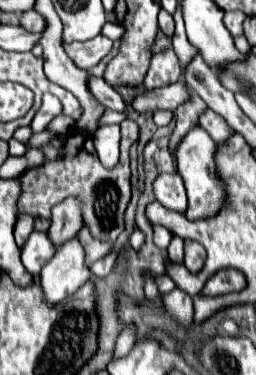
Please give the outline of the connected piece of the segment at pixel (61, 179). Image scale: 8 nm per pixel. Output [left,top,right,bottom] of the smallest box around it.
[17,127,137,257]

